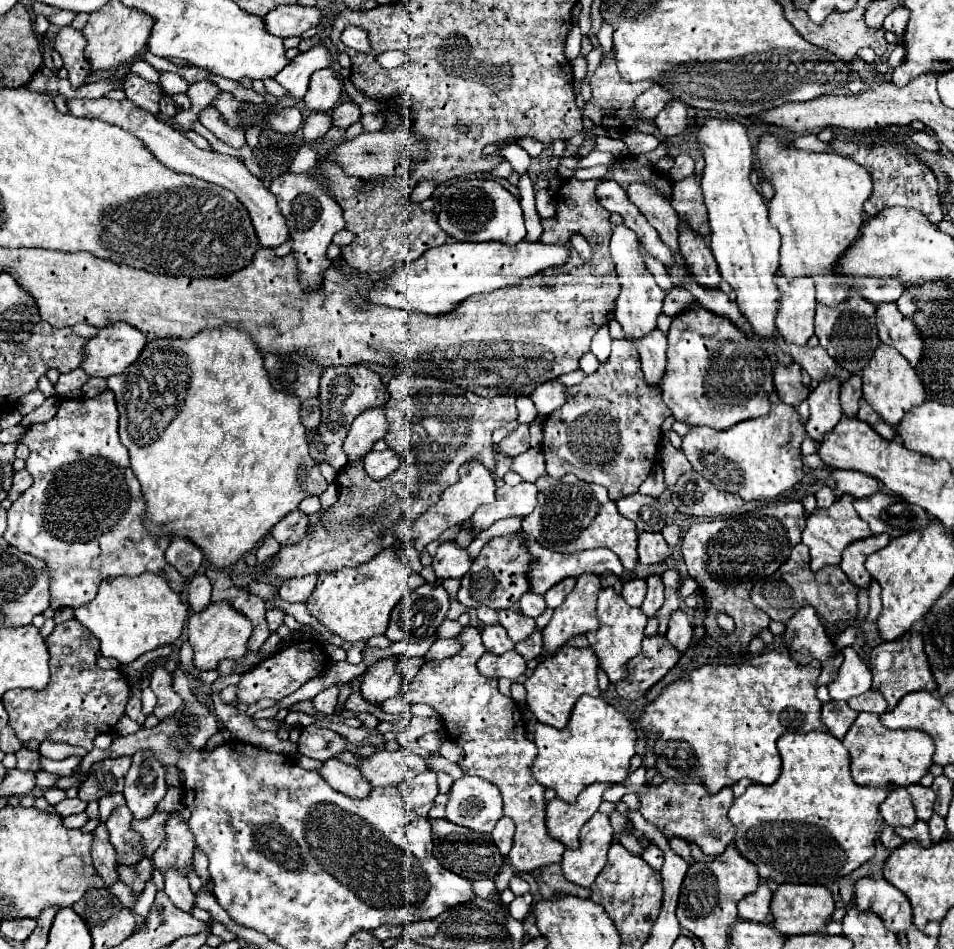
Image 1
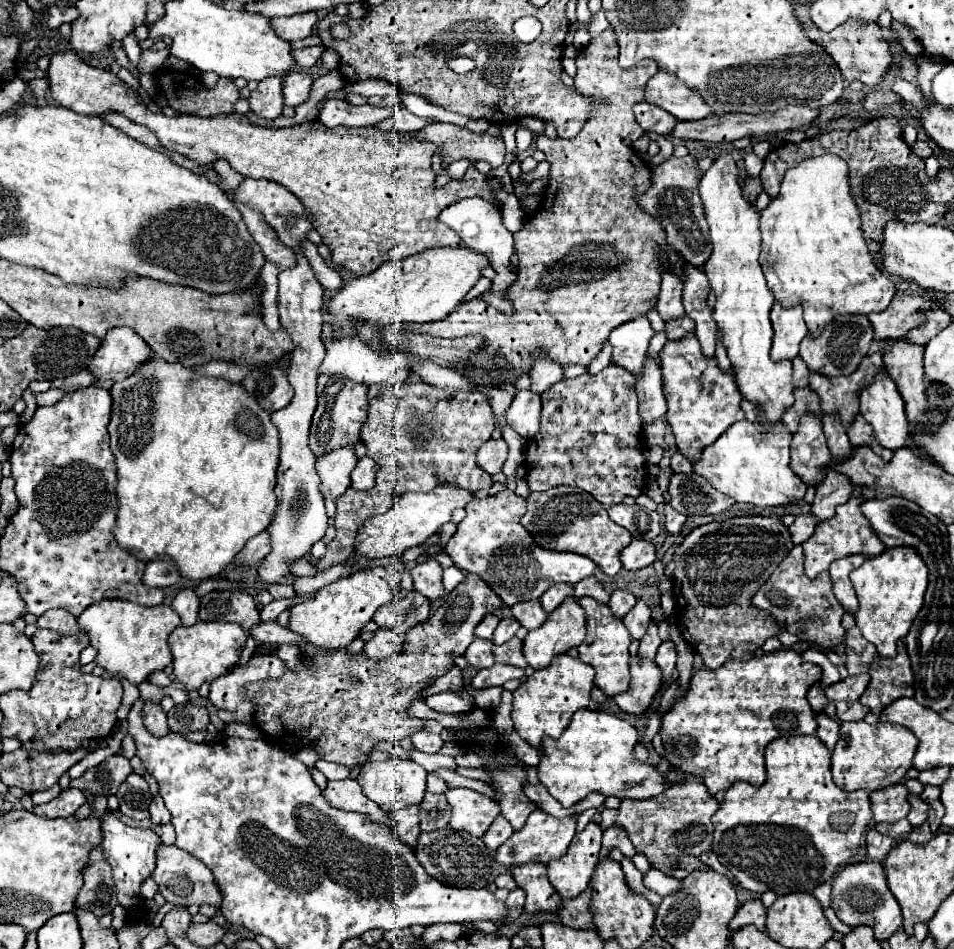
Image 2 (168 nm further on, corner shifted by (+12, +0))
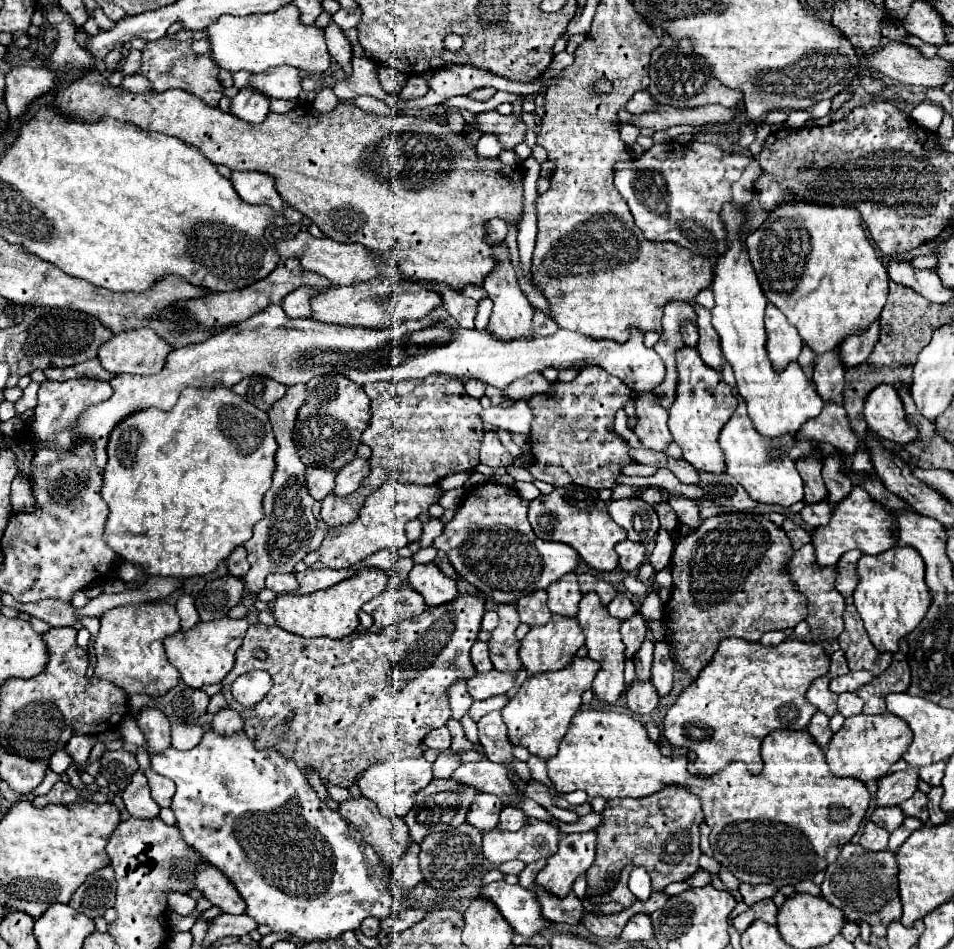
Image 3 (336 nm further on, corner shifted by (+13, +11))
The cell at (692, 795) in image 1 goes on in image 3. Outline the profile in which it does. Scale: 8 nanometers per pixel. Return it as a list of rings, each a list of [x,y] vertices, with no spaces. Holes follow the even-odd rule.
[[[665,786],[647,798],[615,798],[605,804],[603,822],[597,828],[597,856],[587,870],[587,896],[601,892],[609,874],[619,876],[627,862],[645,866],[653,890],[663,890],[671,882],[681,882],[699,868],[699,828],[703,808],[697,794],[681,786]]]

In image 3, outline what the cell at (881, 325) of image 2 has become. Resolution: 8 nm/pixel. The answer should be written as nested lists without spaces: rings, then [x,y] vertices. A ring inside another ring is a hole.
[[[875,320],[867,330],[863,330],[863,334],[851,334],[851,338],[847,338],[841,344],[843,366],[851,368],[851,366],[863,364],[869,358],[875,342],[879,338],[879,332],[881,332],[881,326],[879,326],[879,320]]]

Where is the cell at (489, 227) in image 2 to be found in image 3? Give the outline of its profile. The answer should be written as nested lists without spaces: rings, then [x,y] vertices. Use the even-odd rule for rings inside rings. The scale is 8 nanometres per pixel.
[[[499,242],[499,244],[493,244],[493,254],[495,254],[495,270],[483,280],[481,288],[489,294],[489,298],[493,300],[493,314],[489,318],[489,324],[487,328],[503,338],[503,340],[511,340],[511,338],[523,338],[523,336],[531,336],[531,318],[533,318],[533,308],[527,300],[527,296],[521,292],[519,288],[519,282],[517,282],[517,276],[515,276],[515,270],[513,270],[513,262],[511,262],[511,256],[509,256],[509,248],[505,242]]]

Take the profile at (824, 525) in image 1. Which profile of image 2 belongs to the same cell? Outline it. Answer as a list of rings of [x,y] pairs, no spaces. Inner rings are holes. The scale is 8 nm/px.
[[[850,497],[850,501],[846,501],[844,505],[840,505],[836,509],[836,515],[832,517],[832,521],[824,521],[820,525],[816,525],[816,531],[814,535],[802,545],[804,549],[804,555],[806,555],[806,575],[810,579],[814,579],[818,573],[822,571],[828,571],[830,563],[836,561],[836,559],[842,559],[846,555],[852,555],[852,553],[860,553],[860,555],[866,555],[866,557],[874,557],[874,555],[880,555],[884,553],[884,543],[876,537],[876,533],[872,533],[872,527],[870,527],[870,521],[864,517],[864,513],[860,511],[860,505],[864,503],[864,499],[860,497]]]

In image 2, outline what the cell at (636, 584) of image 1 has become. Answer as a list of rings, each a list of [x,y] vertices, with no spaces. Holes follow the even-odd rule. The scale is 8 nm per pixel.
[[[614,591],[610,597],[610,603],[608,603],[608,607],[612,609],[612,613],[616,617],[624,617],[634,605],[636,605],[636,597],[630,595],[628,591]]]

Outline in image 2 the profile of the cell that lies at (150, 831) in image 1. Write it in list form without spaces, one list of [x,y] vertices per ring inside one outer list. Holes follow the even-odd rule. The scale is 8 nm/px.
[[[156,795],[150,803],[150,819],[152,823],[170,823],[170,811],[166,809],[160,795]]]

